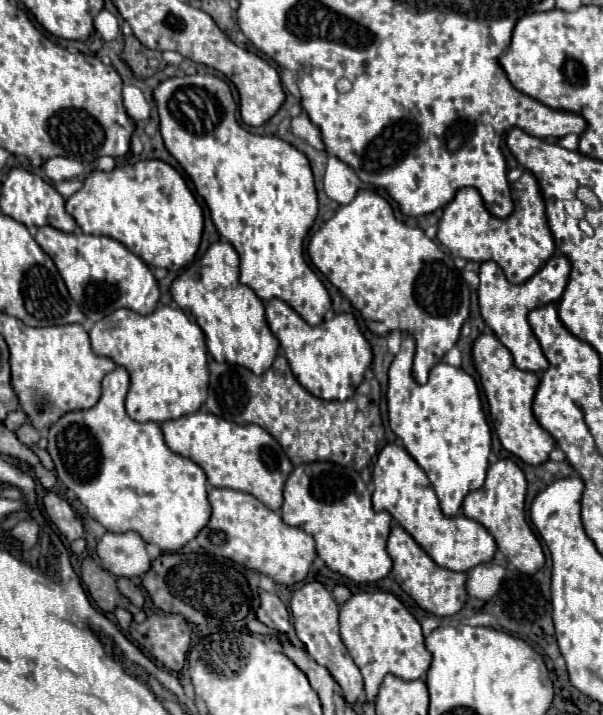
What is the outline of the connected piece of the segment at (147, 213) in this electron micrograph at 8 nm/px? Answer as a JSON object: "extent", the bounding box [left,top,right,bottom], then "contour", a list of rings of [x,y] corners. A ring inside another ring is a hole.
{"extent":[65,160,203,272],"contour":[[[141,160],[111,172],[95,170],[65,202],[65,210],[75,218],[85,234],[103,234],[125,244],[151,268],[179,272],[195,260],[203,212],[187,188],[183,176],[163,160]]]}

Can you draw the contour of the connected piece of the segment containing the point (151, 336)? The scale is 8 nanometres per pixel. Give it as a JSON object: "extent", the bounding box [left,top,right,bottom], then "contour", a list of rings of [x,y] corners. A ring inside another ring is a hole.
{"extent":[89,306,209,422],"contour":[[[159,306],[155,312],[141,316],[133,310],[119,308],[111,312],[107,318],[101,318],[89,330],[91,348],[95,354],[111,358],[117,366],[123,366],[129,372],[131,386],[125,398],[127,414],[137,422],[165,422],[173,418],[181,418],[185,414],[197,412],[203,402],[207,400],[207,384],[209,384],[209,370],[207,370],[207,346],[203,330],[191,322],[183,310],[171,306]]]}

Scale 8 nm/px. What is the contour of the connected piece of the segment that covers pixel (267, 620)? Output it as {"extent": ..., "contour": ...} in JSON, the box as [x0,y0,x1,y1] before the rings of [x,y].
{"extent":[257,590,291,632],"contour":[[[259,590],[259,600],[261,604],[257,608],[257,620],[277,632],[289,632],[291,622],[289,622],[287,606],[273,592]]]}

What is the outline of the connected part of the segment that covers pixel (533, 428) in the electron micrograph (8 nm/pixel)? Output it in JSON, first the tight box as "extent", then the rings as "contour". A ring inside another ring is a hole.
{"extent":[473,334,555,466],"contour":[[[481,334],[475,342],[473,342],[473,364],[475,370],[479,374],[481,386],[485,390],[487,396],[487,404],[489,404],[489,414],[495,426],[495,432],[501,440],[501,446],[517,456],[525,464],[531,466],[539,466],[549,458],[549,452],[555,448],[555,440],[551,438],[551,434],[547,434],[539,422],[533,416],[531,410],[531,402],[539,384],[537,374],[533,372],[525,372],[519,370],[513,364],[511,352],[497,340],[495,334]]]}

